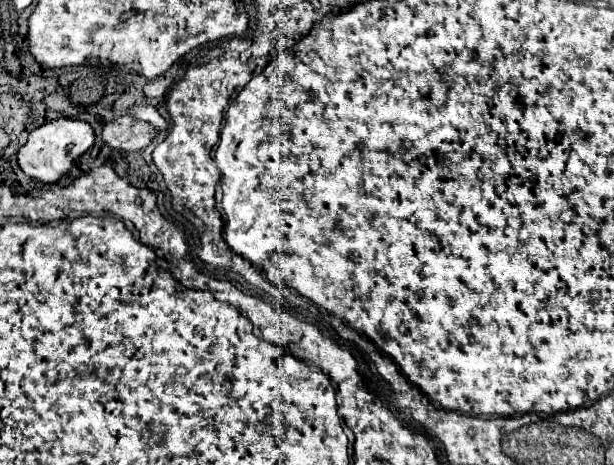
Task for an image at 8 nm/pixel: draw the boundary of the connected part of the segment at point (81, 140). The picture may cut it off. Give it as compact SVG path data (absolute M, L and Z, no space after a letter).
M57 119L49 121L31 131L27 143L19 149L17 161L25 175L39 179L41 183L57 183L67 171L75 165L75 161L95 143L95 133L87 121L79 119Z

